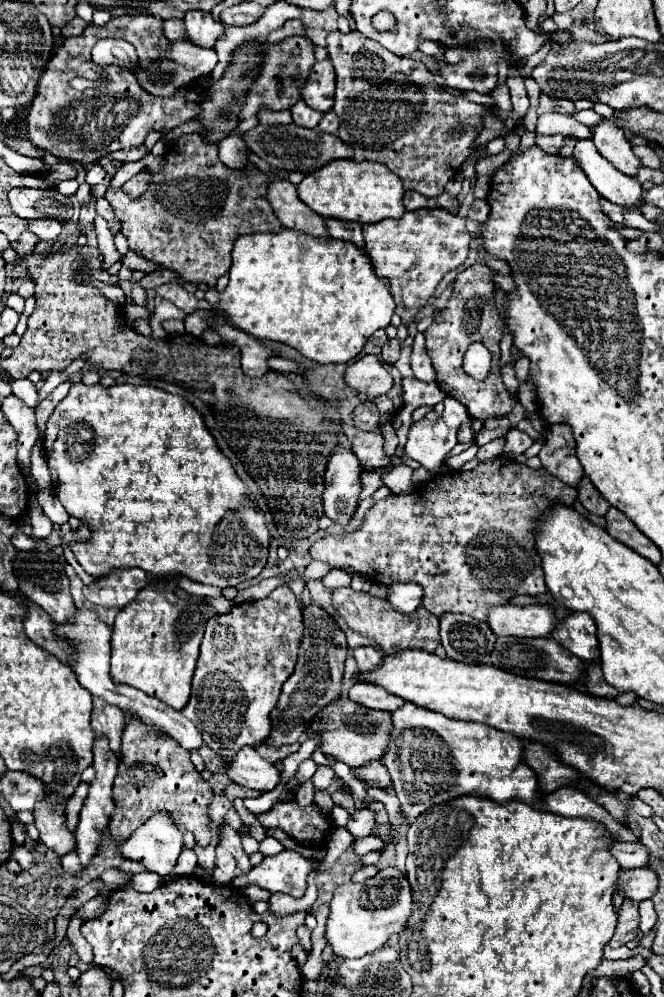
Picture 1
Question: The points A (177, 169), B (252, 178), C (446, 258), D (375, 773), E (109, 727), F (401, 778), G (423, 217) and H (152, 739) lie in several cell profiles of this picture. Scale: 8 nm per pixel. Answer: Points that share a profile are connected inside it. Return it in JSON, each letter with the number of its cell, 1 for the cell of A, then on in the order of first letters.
{"A":1,"B":1,"C":2,"D":3,"E":4,"F":5,"G":2,"H":6}

